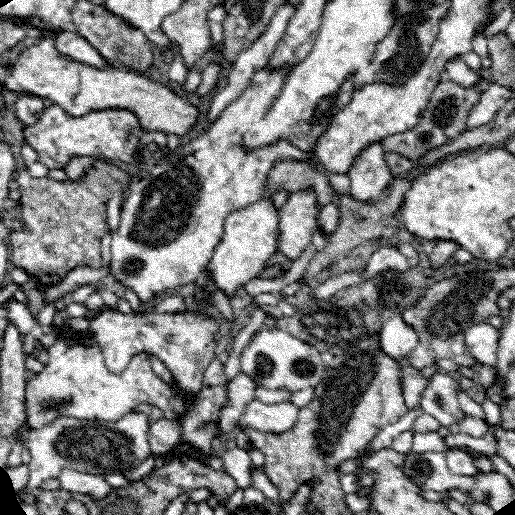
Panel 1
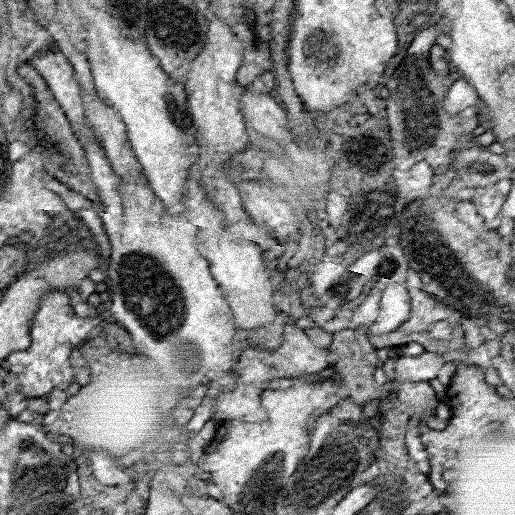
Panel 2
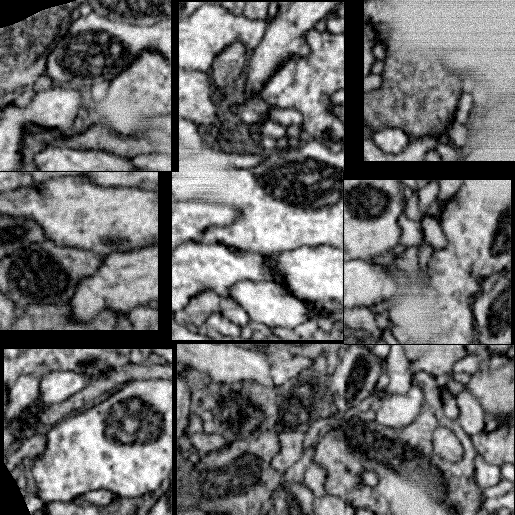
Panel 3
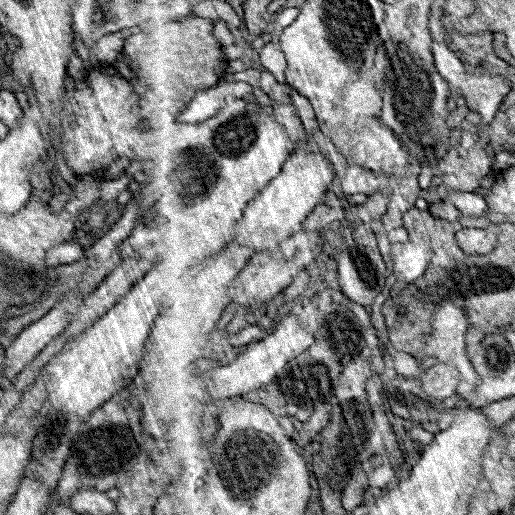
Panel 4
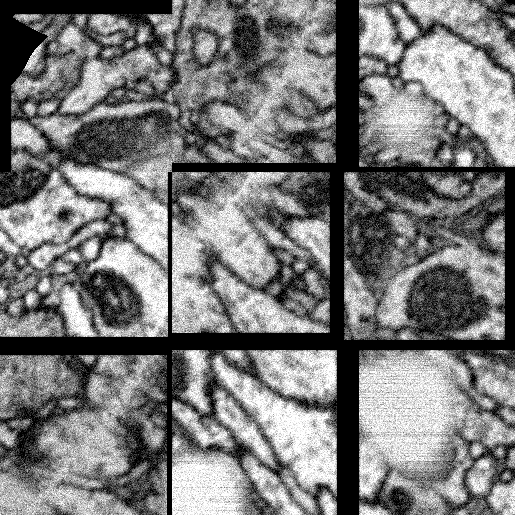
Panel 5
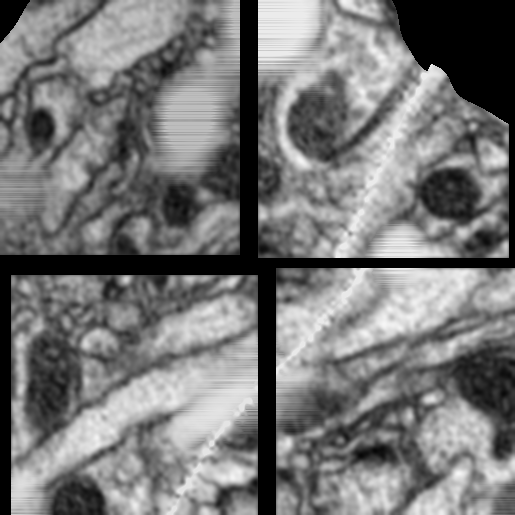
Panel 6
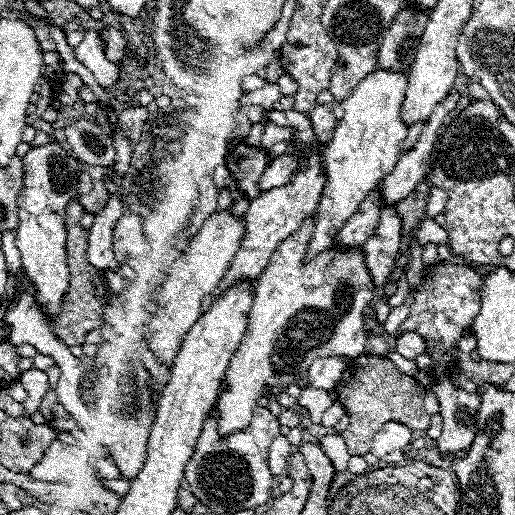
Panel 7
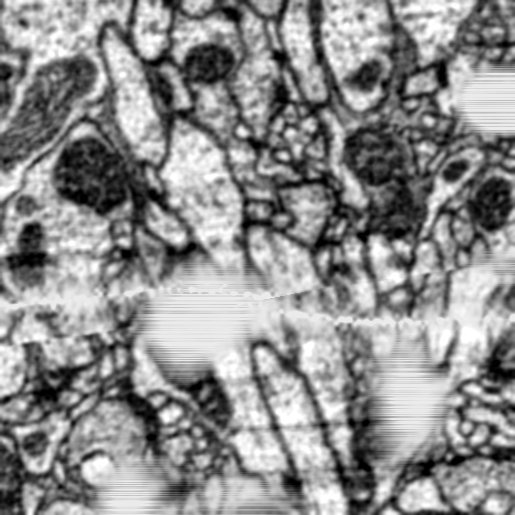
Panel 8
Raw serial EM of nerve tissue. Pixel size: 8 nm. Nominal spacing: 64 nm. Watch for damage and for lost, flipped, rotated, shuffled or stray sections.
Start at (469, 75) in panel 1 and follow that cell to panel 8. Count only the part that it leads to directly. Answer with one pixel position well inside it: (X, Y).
(195, 2)

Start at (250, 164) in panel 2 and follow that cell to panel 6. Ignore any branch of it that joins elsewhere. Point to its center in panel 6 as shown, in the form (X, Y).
(305, 231)

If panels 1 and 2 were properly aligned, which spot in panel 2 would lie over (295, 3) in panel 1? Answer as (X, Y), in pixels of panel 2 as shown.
(73, 105)

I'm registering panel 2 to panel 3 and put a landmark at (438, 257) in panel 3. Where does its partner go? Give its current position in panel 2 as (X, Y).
(264, 401)

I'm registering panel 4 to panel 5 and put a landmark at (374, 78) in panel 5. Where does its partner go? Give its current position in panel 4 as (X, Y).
(450, 381)

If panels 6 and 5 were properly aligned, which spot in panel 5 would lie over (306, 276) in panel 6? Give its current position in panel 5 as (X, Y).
(291, 299)

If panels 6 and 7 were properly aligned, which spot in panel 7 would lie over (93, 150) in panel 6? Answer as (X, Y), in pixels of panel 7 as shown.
(47, 197)

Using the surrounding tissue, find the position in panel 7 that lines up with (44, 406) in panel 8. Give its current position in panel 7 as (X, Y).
(452, 372)

